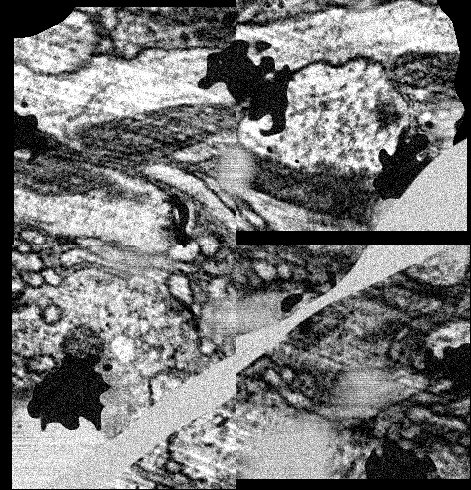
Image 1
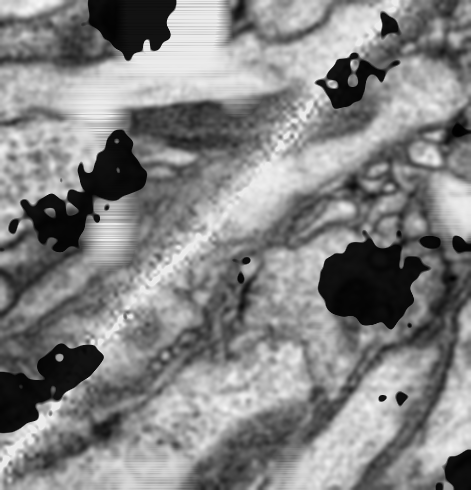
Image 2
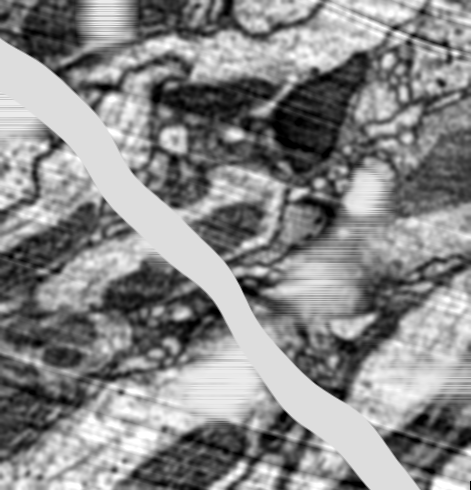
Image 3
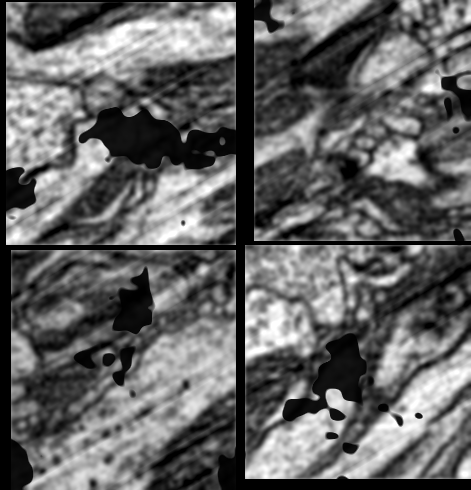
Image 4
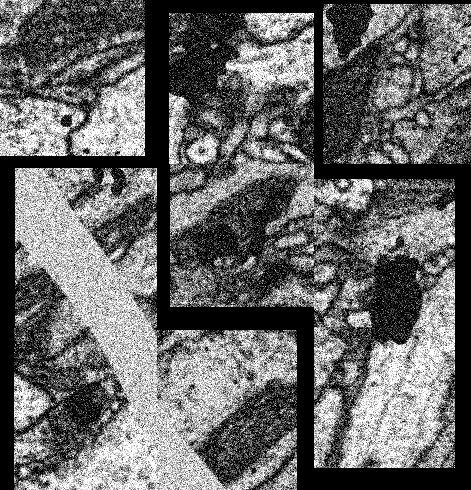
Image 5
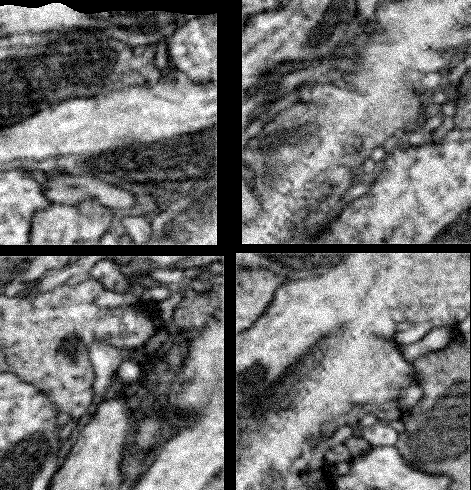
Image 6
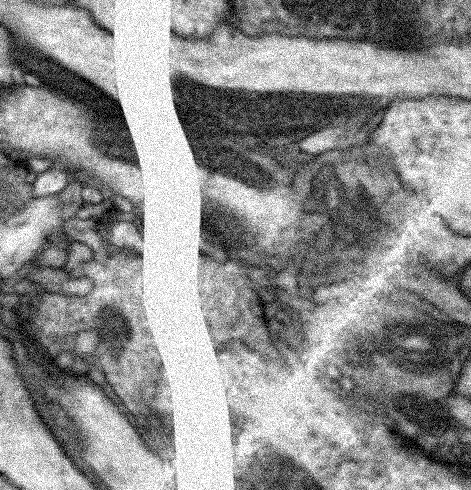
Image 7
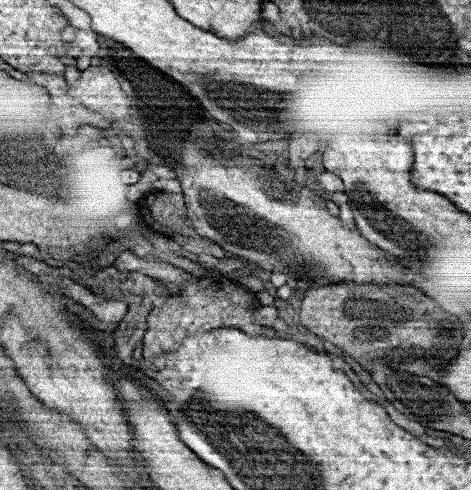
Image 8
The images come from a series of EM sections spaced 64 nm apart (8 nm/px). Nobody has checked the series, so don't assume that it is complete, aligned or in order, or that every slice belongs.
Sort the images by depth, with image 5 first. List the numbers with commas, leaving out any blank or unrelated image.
5, 3, 8, 4, 6, 7, 2, 1

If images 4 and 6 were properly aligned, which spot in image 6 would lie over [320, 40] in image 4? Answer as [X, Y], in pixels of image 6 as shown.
[275, 373]

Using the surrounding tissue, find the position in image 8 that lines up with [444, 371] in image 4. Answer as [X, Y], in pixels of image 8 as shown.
[45, 414]

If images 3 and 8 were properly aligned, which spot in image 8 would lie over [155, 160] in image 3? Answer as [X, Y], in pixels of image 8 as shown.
[319, 164]

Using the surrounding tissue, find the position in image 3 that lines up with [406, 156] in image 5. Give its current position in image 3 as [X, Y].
[386, 167]

